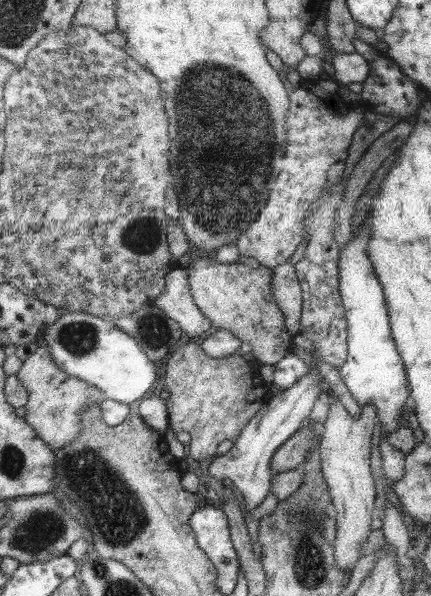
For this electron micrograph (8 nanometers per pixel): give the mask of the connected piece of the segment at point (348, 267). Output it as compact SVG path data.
M368 211L365 213L361 230L352 232L352 239L341 247L339 254L340 283L342 303L346 310L346 345L345 362L338 366L339 377L349 393L356 399L357 405L363 408L365 404L373 404L377 408L380 431L389 436L401 424L400 413L403 413L408 381L405 381L406 368L402 357L395 348L393 336L390 333L390 319L382 285L379 284L371 261L366 254L368 241Z

